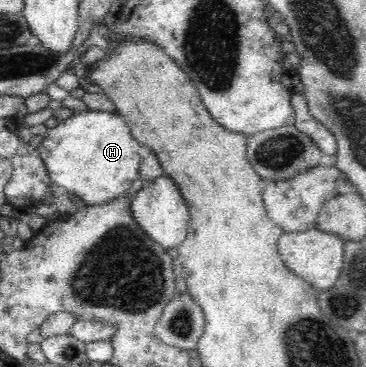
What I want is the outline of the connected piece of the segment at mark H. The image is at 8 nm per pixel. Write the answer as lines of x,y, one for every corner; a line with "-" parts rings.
78,112
49,128
37,149
51,180
87,205
105,204
123,195
138,178
138,166
142,162
138,154
140,144
117,112

